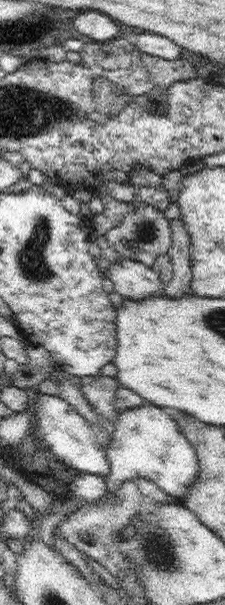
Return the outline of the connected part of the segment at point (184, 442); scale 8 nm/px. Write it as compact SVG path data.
M153 403L122 411L114 422L115 430L106 441L106 456L110 474L106 477L107 494L116 494L123 482L143 477L154 481L167 495L184 497L198 474L198 459L195 448L179 431L176 420Z

